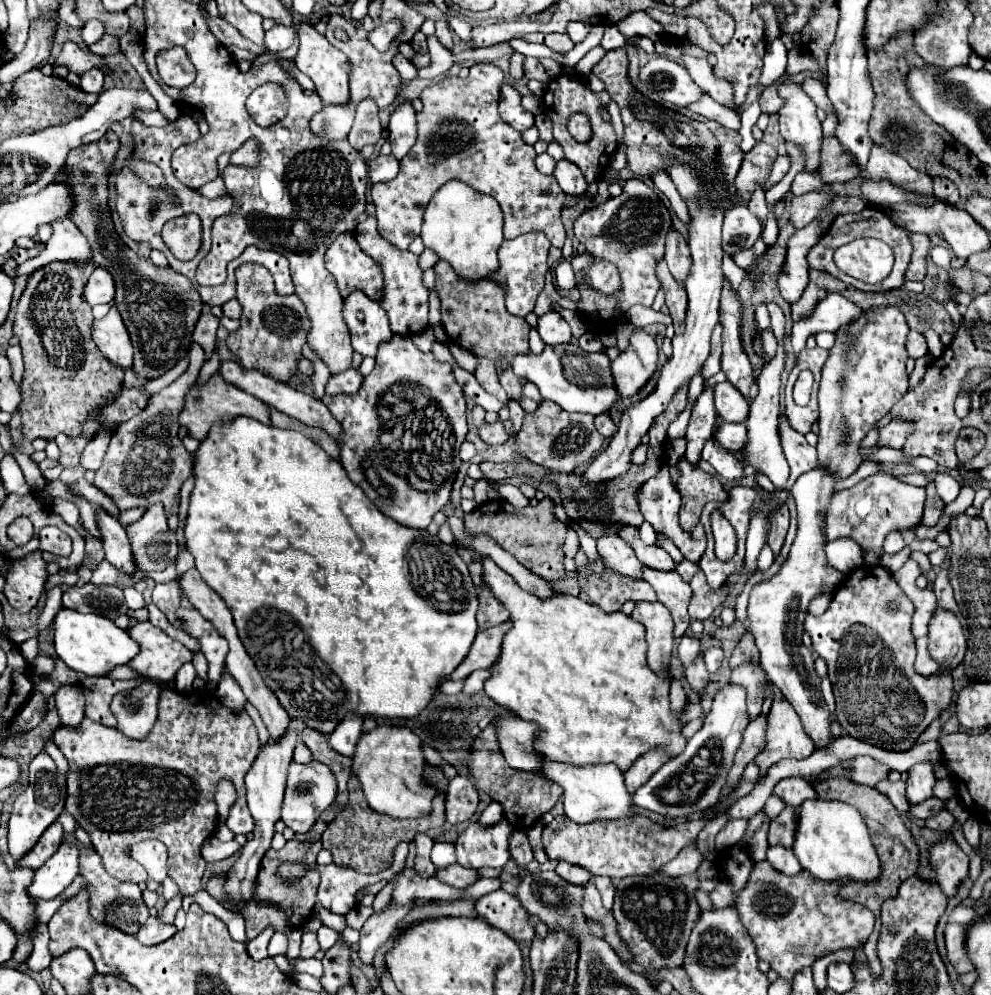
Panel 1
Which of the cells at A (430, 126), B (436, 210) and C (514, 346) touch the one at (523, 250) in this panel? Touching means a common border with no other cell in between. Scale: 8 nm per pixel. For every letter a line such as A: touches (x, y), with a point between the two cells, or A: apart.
A: touches (531, 232)
B: touches (498, 259)
C: touches (505, 300)

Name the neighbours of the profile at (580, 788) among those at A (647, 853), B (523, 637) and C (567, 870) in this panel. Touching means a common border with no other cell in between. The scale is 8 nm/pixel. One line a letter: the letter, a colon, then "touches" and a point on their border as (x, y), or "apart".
A: touches (594, 820)
B: touches (585, 765)
C: apart

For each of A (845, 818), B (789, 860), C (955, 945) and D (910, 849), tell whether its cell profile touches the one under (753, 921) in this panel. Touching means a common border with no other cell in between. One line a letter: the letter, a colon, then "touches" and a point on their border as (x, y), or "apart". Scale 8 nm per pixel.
A: touches (820, 879)
B: touches (780, 871)
C: apart
D: touches (854, 902)

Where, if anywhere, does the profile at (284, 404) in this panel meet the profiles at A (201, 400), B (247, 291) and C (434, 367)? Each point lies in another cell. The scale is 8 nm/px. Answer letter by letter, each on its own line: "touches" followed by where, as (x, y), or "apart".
A: touches (243, 391)
B: touches (261, 372)
C: touches (334, 418)

